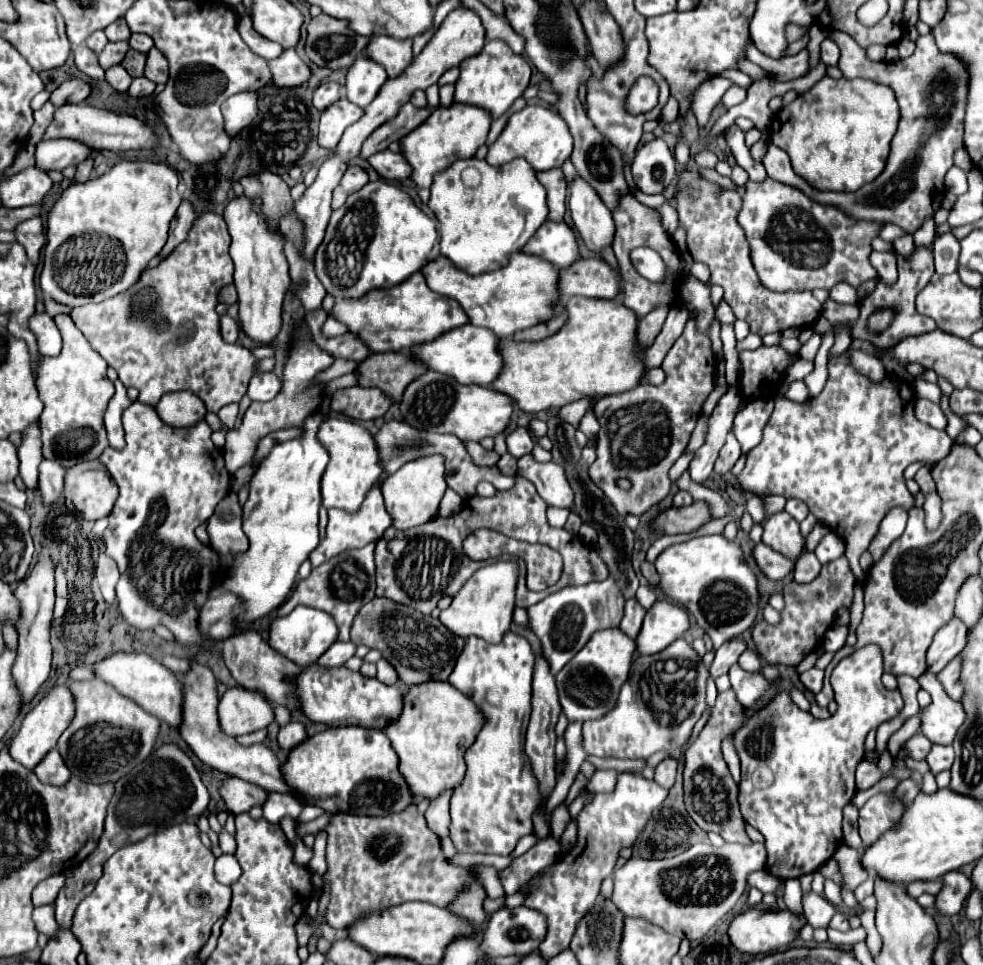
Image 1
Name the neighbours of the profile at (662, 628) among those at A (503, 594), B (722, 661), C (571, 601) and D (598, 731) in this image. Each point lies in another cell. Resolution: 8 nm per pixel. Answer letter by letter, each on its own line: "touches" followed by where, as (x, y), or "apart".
A: apart
B: apart
C: apart
D: touches (662, 649)

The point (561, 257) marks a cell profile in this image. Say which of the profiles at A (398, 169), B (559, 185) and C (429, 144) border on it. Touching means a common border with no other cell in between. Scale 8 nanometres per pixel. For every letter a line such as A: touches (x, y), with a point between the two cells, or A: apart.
A: apart
B: touches (554, 221)
C: apart

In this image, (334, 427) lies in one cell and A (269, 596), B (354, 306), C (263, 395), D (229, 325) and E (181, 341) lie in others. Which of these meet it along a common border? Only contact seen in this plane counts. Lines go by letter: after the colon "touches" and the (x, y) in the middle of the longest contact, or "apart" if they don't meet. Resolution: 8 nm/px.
A: touches (327, 462)
B: apart
C: apart
D: apart
E: apart

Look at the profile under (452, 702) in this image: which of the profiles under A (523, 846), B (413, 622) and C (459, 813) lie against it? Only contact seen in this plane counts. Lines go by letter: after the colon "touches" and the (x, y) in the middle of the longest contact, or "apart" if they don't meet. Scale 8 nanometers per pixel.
A: apart
B: touches (426, 682)
C: touches (477, 732)

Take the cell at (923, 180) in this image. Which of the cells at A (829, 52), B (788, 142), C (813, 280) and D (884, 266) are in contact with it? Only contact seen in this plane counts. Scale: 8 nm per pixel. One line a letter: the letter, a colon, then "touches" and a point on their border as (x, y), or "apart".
A: touches (837, 47)
B: touches (887, 156)
C: touches (822, 203)
D: apart

